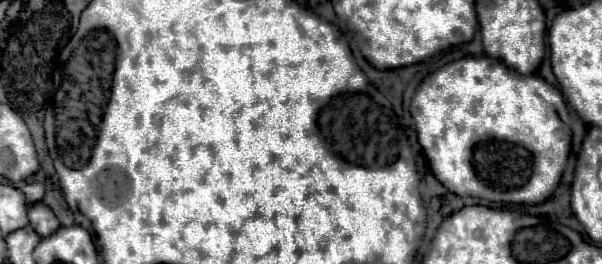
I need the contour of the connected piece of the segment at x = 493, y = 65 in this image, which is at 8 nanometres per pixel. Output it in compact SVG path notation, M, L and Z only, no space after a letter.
M466 56L430 74L416 90L410 114L434 176L458 196L540 204L556 190L571 152L570 115L562 94L542 77L518 74L490 56Z

